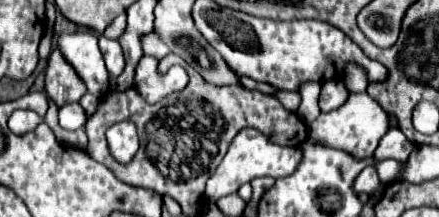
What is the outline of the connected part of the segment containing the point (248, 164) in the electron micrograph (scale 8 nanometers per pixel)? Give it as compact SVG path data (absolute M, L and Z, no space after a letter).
M245 128L241 130L235 140L229 146L229 152L225 154L221 166L215 170L215 174L209 178L207 188L205 188L205 198L207 200L217 200L221 196L233 194L239 190L241 184L251 182L253 178L259 176L273 176L273 178L283 178L293 174L293 170L299 166L303 158L303 150L297 146L279 146L275 142L271 142L265 134L261 134L255 128Z

